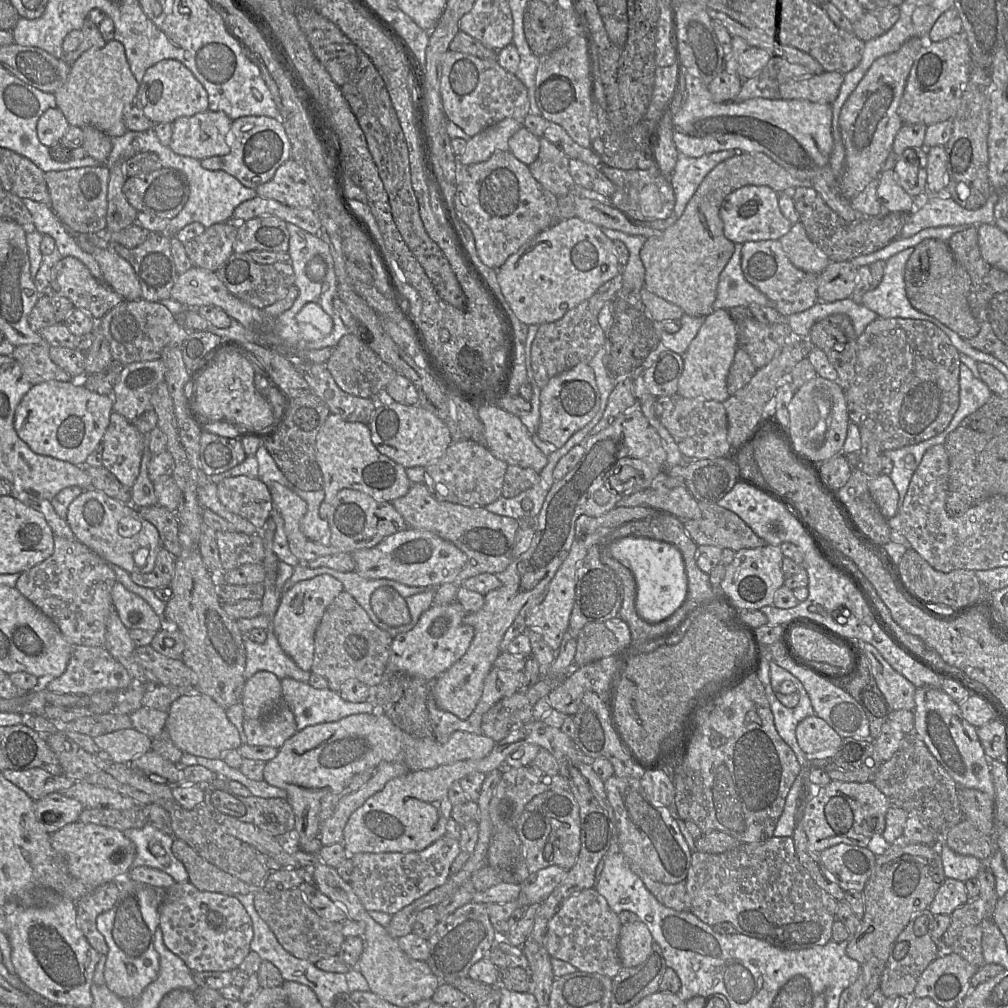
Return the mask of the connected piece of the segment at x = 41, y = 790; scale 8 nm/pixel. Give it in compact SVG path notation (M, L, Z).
M41 768L4 770L1 773L6 780L26 792L35 802L51 793L65 791L75 782L63 774L52 775Z

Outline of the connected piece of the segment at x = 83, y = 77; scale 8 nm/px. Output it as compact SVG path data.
M111 40L100 49L84 52L71 66L65 83L54 92L57 108L69 125L92 126L109 137L124 135L128 129L123 121L125 107L133 105L139 89L128 64L121 42Z

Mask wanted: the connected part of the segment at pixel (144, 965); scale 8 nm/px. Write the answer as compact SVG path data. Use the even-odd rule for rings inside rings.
M124 877L118 882L118 887L119 896L116 903L110 910L98 915L96 926L104 936L108 946L104 968L105 985L118 997L134 1002L144 989L156 979L159 973L159 955L155 949L155 930L159 926L159 906L152 903L147 893L146 888L150 887L150 885Z

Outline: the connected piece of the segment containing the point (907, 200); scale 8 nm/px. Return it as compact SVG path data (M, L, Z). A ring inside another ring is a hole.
M894 170L882 171L878 177L877 196L884 212L911 213L917 200L898 183Z

